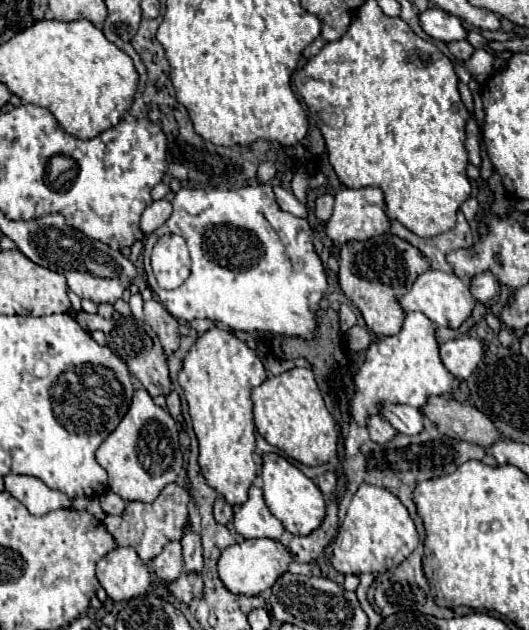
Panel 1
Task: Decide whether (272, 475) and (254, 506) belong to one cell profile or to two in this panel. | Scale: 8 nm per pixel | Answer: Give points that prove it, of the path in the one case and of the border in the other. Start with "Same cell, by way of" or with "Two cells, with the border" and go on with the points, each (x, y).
Two cells, with the border (262, 488), (264, 500), (269, 511), (283, 523), (286, 530)

